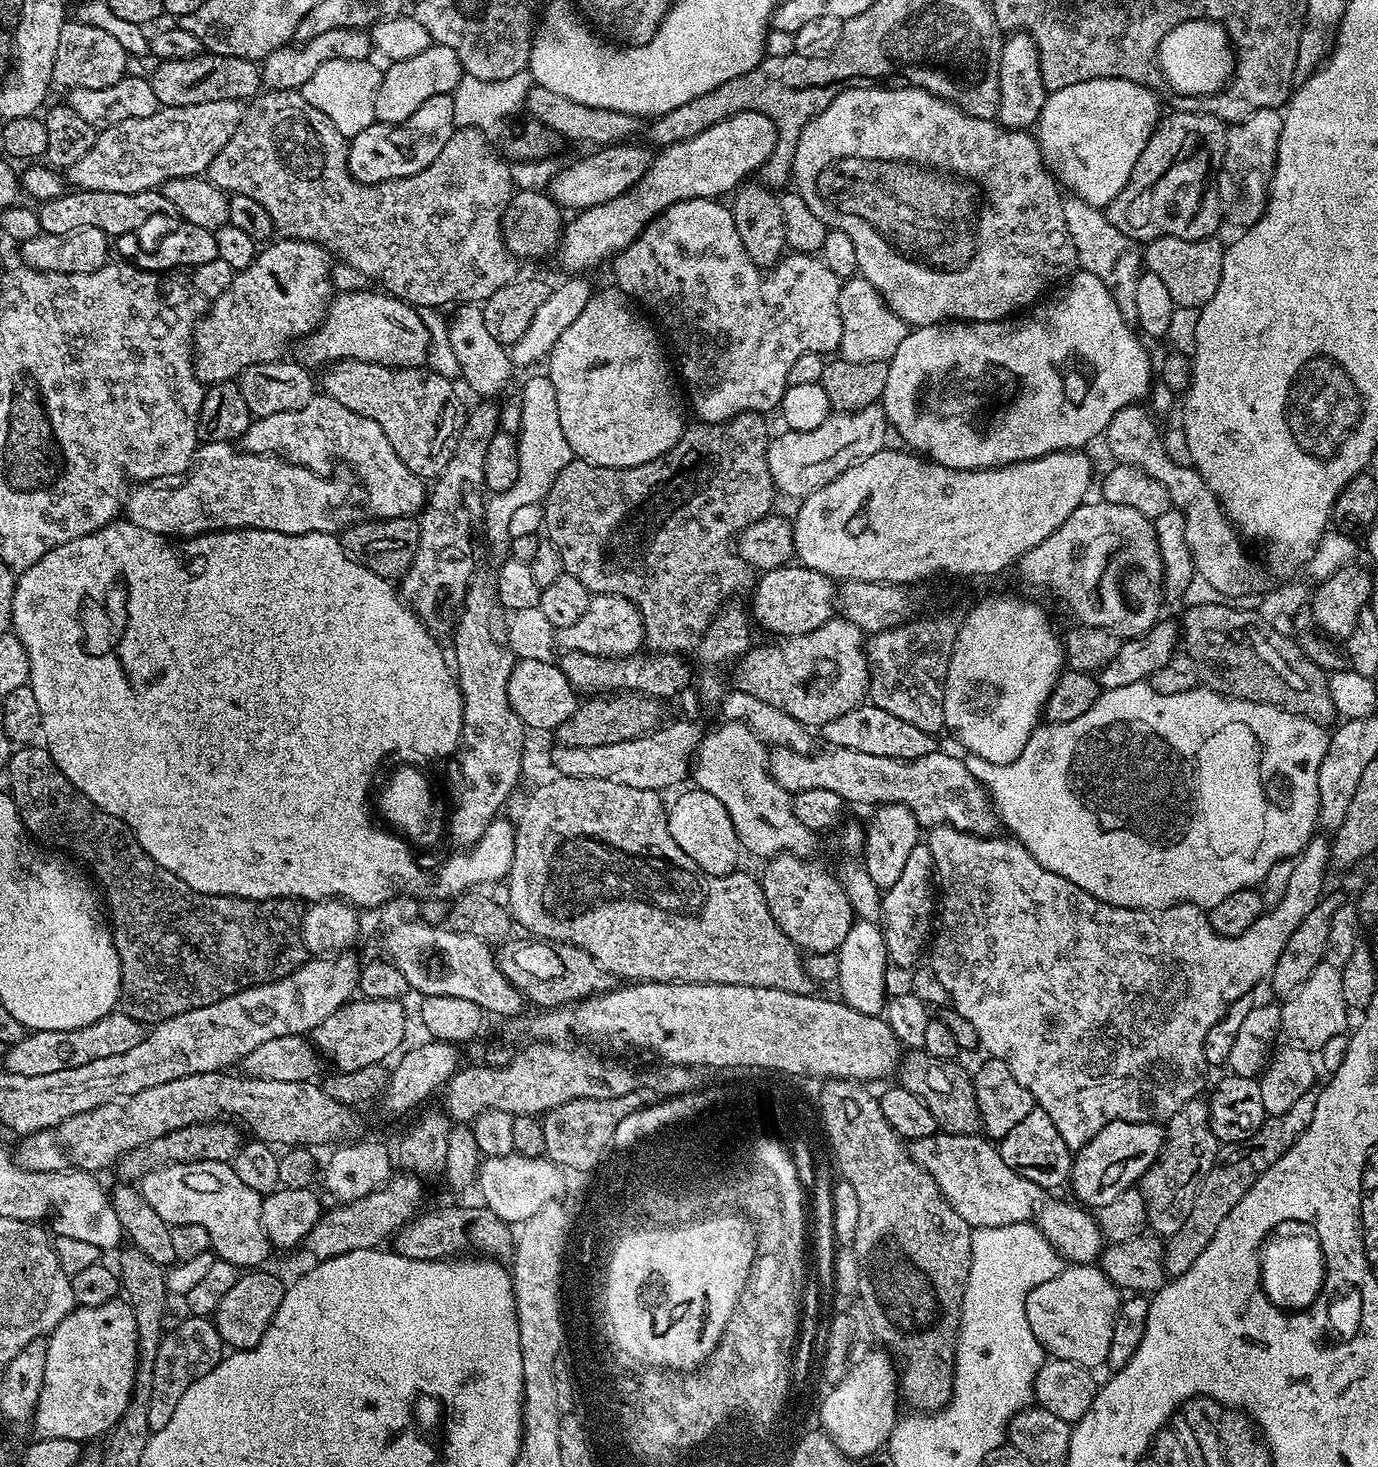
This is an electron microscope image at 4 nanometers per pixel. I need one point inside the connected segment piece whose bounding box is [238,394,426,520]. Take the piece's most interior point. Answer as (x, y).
(323, 431)

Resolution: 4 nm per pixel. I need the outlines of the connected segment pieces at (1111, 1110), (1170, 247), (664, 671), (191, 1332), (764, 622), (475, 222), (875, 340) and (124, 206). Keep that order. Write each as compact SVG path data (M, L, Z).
M944 824L941 828L933 828L927 833L926 843L933 856L934 884L938 889L938 927L934 932L934 939L930 944L932 960L931 970L938 978L938 982L948 992L951 1007L962 1014L978 1030L979 1047L988 1051L987 1055L993 1060L1006 1062L1030 1090L1036 1099L1036 1107L1046 1110L1050 1114L1050 1122L1054 1122L1058 1134L1062 1134L1062 1142L1073 1150L1079 1150L1110 1122L1146 1122L1147 1124L1163 1125L1177 1110L1182 1110L1186 1102L1197 1099L1201 1095L1200 1087L1204 1084L1206 1065L1202 1054L1202 1042L1206 1033L1222 1014L1242 994L1252 992L1259 980L1267 981L1272 975L1278 958L1282 958L1282 950L1286 950L1286 942L1290 942L1290 934L1298 930L1298 926L1318 906L1320 897L1325 895L1324 875L1330 871L1331 843L1324 834L1313 835L1311 842L1303 848L1299 856L1295 857L1294 870L1290 874L1290 883L1286 886L1286 894L1282 894L1275 906L1269 907L1264 915L1259 916L1246 930L1246 934L1238 934L1234 938L1218 935L1210 926L1208 913L1197 904L1175 904L1169 908L1123 908L1110 906L1094 894L1086 894L1074 882L1054 874L1049 868L1043 868L1031 854L1015 838L1007 835L993 834L991 836L976 836L973 832L959 832Z
M1163 236L1157 240L1147 241L1142 252L1142 264L1147 271L1158 274L1158 279L1166 285L1170 298L1174 298L1176 307L1194 307L1201 309L1210 298L1214 298L1214 290L1218 290L1218 282L1222 282L1222 262L1224 261L1225 245L1219 244L1219 239L1183 240Z
M565 651L564 657L558 660L560 669L564 671L566 678L572 683L572 687L580 694L607 694L610 692L640 692L644 696L665 698L664 696L676 696L688 683L693 683L692 668L687 664L685 657L671 652L659 654L625 654L622 656L591 656L585 652Z
M189 1316L181 1324L165 1331L154 1358L154 1386L150 1386L150 1411L146 1413L149 1433L162 1430L162 1426L174 1418L174 1410L182 1394L186 1394L186 1390L190 1390L190 1386L202 1378L202 1374L214 1370L225 1352L226 1345L209 1317Z
M789 562L782 568L767 569L761 576L764 577L755 581L750 592L750 616L766 631L773 632L773 637L810 634L810 630L818 630L818 626L833 619L838 604L838 588L829 576L818 574L818 570L810 570L796 562Z
M264 90L255 98L247 101L233 137L226 142L226 146L222 147L222 150L210 162L206 179L224 192L246 194L246 198L254 198L254 202L266 206L266 214L270 214L273 229L283 239L314 242L331 252L337 261L345 260L354 271L369 276L376 283L373 285L379 286L388 295L398 297L399 300L412 305L417 310L424 308L440 310L444 308L443 304L453 303L452 305L455 305L457 302L486 301L490 298L490 294L494 294L494 290L502 290L502 286L511 284L518 276L518 272L516 272L518 261L504 245L504 239L500 233L502 214L514 191L512 169L509 161L503 155L492 156L487 142L484 141L484 136L485 133L479 128L457 127L450 142L446 142L446 146L442 146L442 154L438 154L438 158L434 158L434 162L430 162L430 166L426 166L426 170L406 178L394 178L377 184L359 184L348 173L349 141L331 124L326 118L326 114L322 114L322 110L314 110L314 106L310 106L310 102L306 102L306 98L302 98L302 94L298 90L278 90L277 92Z
M857 274L845 279L838 294L838 310L842 314L842 342L838 349L839 359L850 362L874 362L891 360L902 346L902 338L909 334L909 325L898 314L888 309L888 301L870 281Z
M68 190L63 196L45 200L39 205L40 230L50 234L70 234L82 226L98 226L109 238L115 238L127 232L140 230L147 220L155 218L159 212L168 212L170 205L163 191L153 190L132 194L98 193L83 190Z

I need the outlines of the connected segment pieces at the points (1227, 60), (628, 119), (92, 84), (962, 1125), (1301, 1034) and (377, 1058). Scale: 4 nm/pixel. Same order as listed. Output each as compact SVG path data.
M1187 20L1159 44L1157 64L1173 91L1183 96L1210 96L1223 91L1235 75L1235 51L1227 29L1219 21Z
M533 83L526 94L523 111L531 119L542 126L559 132L565 141L573 140L576 144L592 144L593 149L609 148L611 144L622 144L633 139L632 136L642 128L641 117L626 114L618 110L602 110L594 106L582 106L582 102L574 102L570 98L562 98L562 94L554 94L554 90L546 90L546 86Z
M66 22L62 26L62 34L58 34L58 50L54 50L54 70L52 71L52 83L53 85L59 86L61 84L64 90L71 90L74 88L89 88L90 90L102 90L106 86L114 86L115 84L124 77L129 71L128 62L130 62L130 55L126 50L122 48L121 43L117 41L111 34L106 34L105 30L100 30L96 26L86 26L77 24L75 22Z
M908 1050L903 1053L898 1069L899 1087L918 1094L922 1102L934 1114L937 1129L950 1134L973 1135L980 1128L978 1102L974 1098L974 1086L970 1072L956 1060L939 1060L922 1050Z
M1326 963L1319 964L1314 970L1314 974L1310 974L1310 978L1306 978L1306 982L1302 982L1302 986L1298 986L1298 990L1280 1004L1280 1013L1282 1014L1283 1035L1289 1036L1292 1039L1289 1041L1297 1048L1318 1050L1322 1046L1326 1046L1326 1042L1330 1042L1330 1038L1345 1035L1349 1031L1348 1016L1350 1016L1350 1009L1342 998L1340 969Z
M353 998L334 1010L334 1014L330 1014L330 1018L326 1018L326 1022L316 1028L315 1047L327 1063L329 1060L333 1064L331 1067L337 1072L362 1070L362 1066L387 1061L387 1056L395 1057L401 1051L400 1043L403 1042L404 1031L408 1028L402 1005L400 1000Z

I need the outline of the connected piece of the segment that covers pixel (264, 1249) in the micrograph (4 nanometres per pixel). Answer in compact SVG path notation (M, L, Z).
M200 1160L197 1164L166 1164L162 1168L155 1168L153 1172L147 1172L138 1181L140 1193L150 1202L152 1209L158 1213L158 1218L162 1218L170 1226L173 1224L197 1224L210 1234L212 1239L211 1251L217 1257L231 1264L235 1264L237 1269L252 1270L267 1258L270 1253L270 1245L266 1234L262 1230L260 1221L260 1201L261 1193L250 1190L238 1174L234 1174L231 1163L223 1160Z

